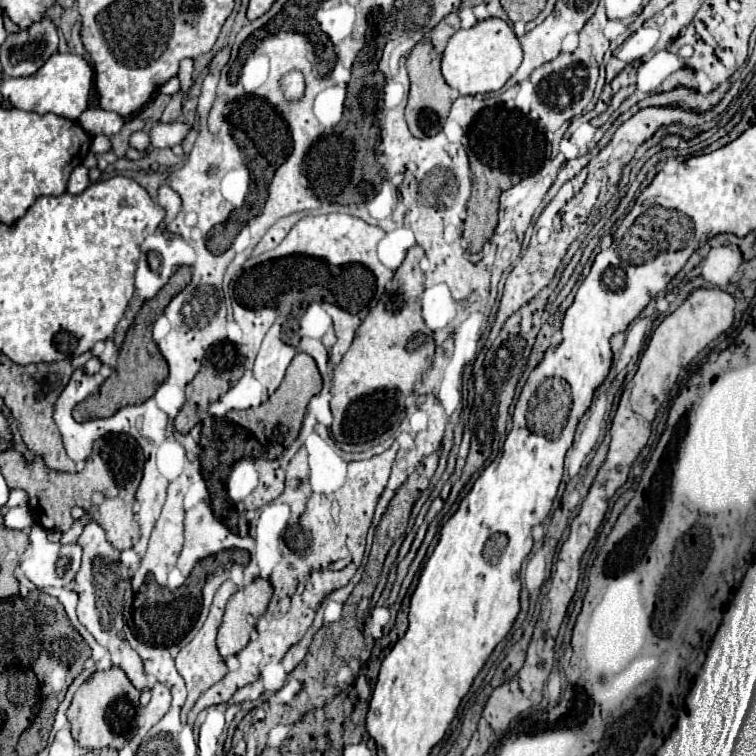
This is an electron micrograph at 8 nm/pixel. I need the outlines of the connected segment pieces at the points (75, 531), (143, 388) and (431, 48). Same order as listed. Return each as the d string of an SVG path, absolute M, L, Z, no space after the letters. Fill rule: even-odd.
M85 511L84 516L77 520L76 523L73 523L72 527L68 531L63 533L60 543L66 544L76 542L81 535L85 524L91 520L93 520L92 514L88 511Z
M184 265L180 267L172 277L170 281L152 297L148 299L142 309L138 311L140 315L134 319L132 327L128 329L128 335L124 339L124 345L118 353L118 359L116 359L116 365L114 365L114 371L112 375L104 381L102 389L100 389L100 405L102 409L88 409L88 403L78 403L74 407L74 419L76 421L88 421L88 419L96 419L96 417L110 417L114 411L118 411L120 407L126 407L126 405L138 405L138 403L144 403L146 399L150 399L156 389L166 381L168 377L168 365L166 365L166 359L162 357L158 345L152 341L152 321L154 321L154 313L162 313L166 309L166 305L172 301L174 295L178 295L188 283L190 283L190 267Z
M450 13L448 17L444 17L432 31L426 33L426 37L422 37L422 41L412 49L412 53L406 59L406 69L410 75L410 97L408 97L408 105L406 105L406 123L412 131L412 135L416 137L430 137L442 131L442 125L448 117L448 111L452 107L452 103L460 97L460 93L456 89L452 89L442 73L440 73L440 59L442 59L442 51L448 43L448 39L460 29L460 19L456 13Z

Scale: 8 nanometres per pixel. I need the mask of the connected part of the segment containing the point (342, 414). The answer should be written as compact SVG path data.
M414 245L408 249L404 263L396 269L396 275L390 285L390 297L382 297L376 307L370 309L362 325L356 329L354 341L342 361L334 369L332 379L332 401L330 409L334 415L334 423L330 427L332 435L340 443L368 443L378 435L386 433L404 413L404 401L412 393L414 383L422 377L422 373L430 367L434 357L434 337L426 327L420 313L420 299L424 293L424 273L420 269L420 259L424 257L424 249Z

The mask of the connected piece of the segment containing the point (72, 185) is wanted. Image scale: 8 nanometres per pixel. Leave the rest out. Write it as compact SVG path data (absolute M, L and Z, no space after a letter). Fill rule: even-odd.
M78 165L78 167L72 171L72 175L70 175L70 181L68 181L68 193L80 195L88 185L90 185L90 179L88 179L88 167Z

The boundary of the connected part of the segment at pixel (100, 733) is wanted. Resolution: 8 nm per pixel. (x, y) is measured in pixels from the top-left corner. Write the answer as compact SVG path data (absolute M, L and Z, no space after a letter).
M112 667L108 671L96 671L80 685L68 709L74 739L90 751L100 751L104 747L120 749L136 731L136 713L140 707L138 699L140 691L134 689L122 669Z

